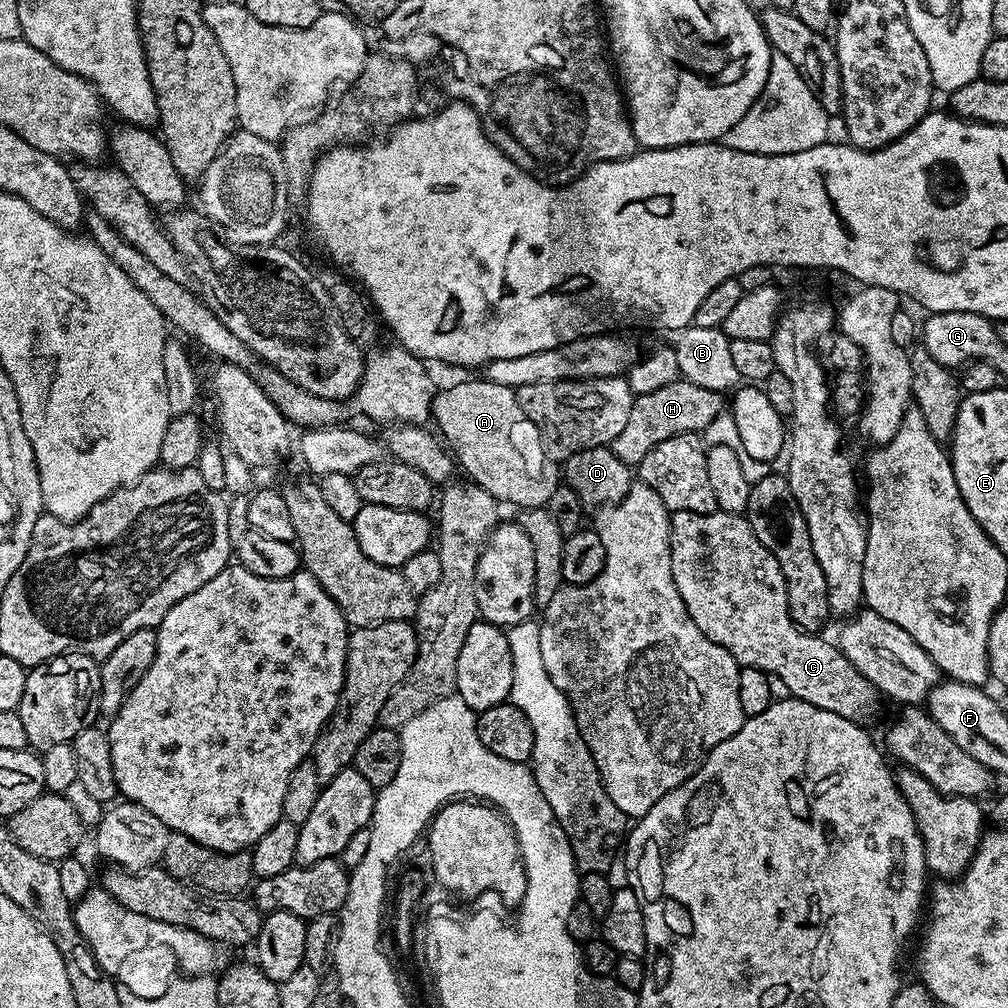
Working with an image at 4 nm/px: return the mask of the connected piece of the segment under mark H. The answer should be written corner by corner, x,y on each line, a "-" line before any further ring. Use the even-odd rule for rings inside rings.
677,378
666,386
658,386
658,390
650,390
650,394
639,394
633,399
630,418
626,418
626,427
618,433
618,438
612,440
611,450
622,462
626,462
629,466
639,466
642,458
646,458
646,454
650,454
650,450
654,450
658,442
666,442
666,438
674,438
687,432
705,433
706,428
725,411
725,408
725,393
706,390
706,386
694,386
694,382

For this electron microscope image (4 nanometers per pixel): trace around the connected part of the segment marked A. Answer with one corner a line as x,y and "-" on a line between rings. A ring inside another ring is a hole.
487,378
480,380
464,380
461,384
452,384
449,388
441,387
432,399
431,423
436,423
435,431
442,437
443,443
450,449
455,463
465,477
473,484
482,486
501,505
513,504
516,510
525,508
542,508
547,505
550,494
554,494
558,480
552,477
548,468
528,468
520,448
512,435
516,427
522,424
522,413
518,406
516,389
510,386
498,386
498,382
490,382

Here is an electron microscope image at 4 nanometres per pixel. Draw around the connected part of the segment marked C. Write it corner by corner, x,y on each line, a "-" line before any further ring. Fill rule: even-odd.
719,510
710,514
671,513
670,562
674,586
678,586
678,594
682,594
682,602
690,618
694,618
694,626
698,626
710,642
718,642
737,664
756,667
780,679
789,697
810,702
810,706
818,706
818,710
830,710
830,714
838,714
855,724
871,725
871,720
880,712
880,691
844,657
833,641
831,644
823,640
823,635
803,632
792,621
782,570
774,554
758,542
747,515

